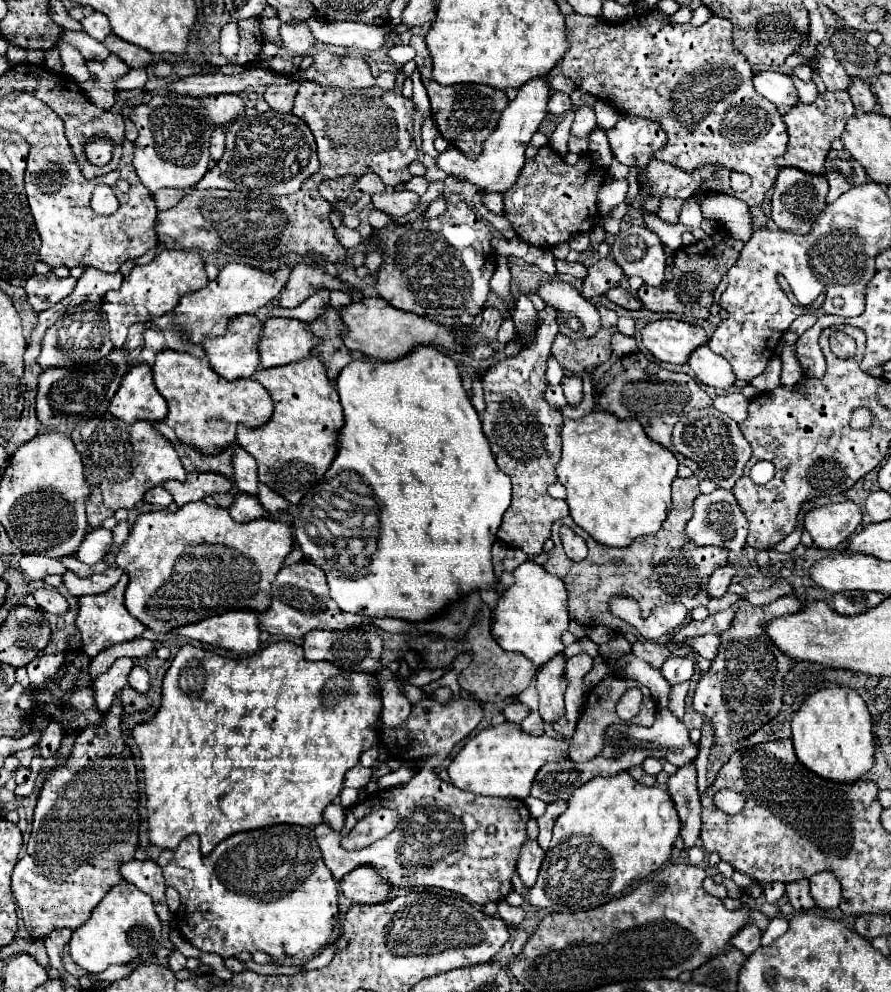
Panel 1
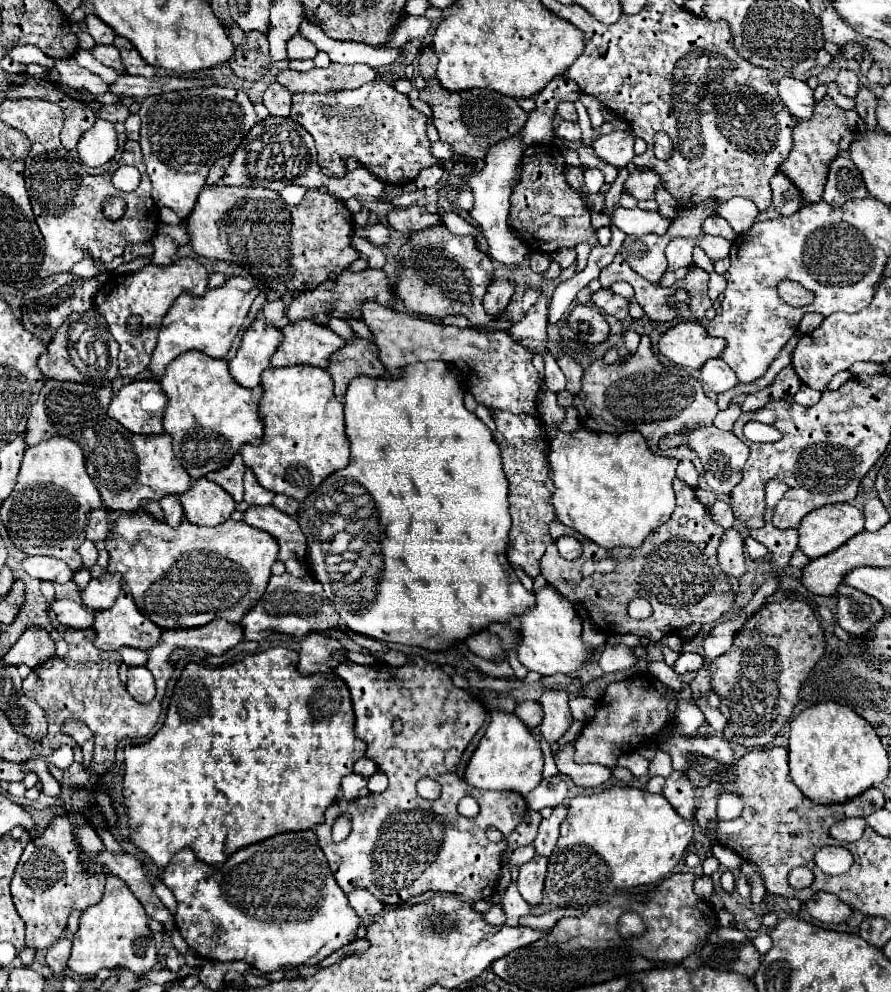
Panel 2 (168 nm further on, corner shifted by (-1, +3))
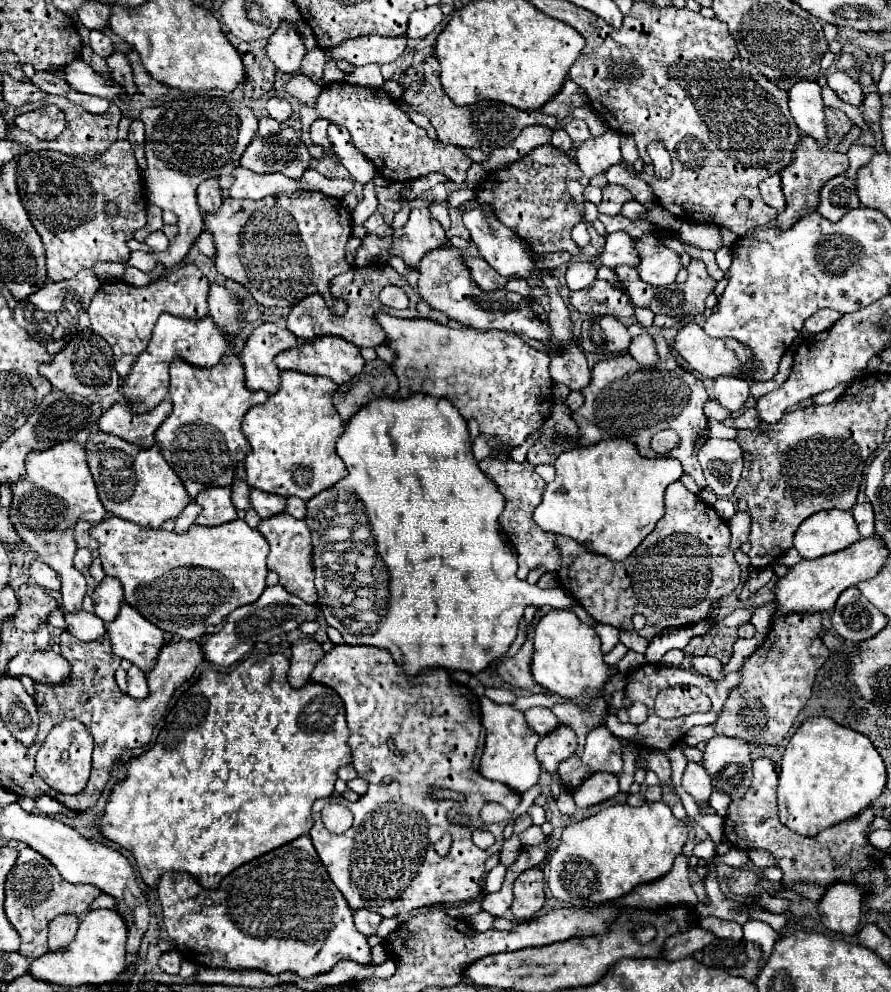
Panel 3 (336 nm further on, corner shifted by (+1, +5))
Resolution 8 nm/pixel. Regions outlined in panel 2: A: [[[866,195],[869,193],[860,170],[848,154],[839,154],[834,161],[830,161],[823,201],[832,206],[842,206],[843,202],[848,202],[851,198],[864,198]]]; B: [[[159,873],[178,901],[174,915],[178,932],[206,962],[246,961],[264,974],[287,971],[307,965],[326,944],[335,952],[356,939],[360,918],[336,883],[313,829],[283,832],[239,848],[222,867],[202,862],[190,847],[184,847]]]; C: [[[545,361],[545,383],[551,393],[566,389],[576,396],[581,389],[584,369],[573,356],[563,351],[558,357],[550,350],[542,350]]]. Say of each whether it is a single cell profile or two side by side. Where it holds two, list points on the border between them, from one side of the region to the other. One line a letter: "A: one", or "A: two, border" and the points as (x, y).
A: one
B: one
C: two, border (557, 357), (557, 366), (566, 381), (565, 388)

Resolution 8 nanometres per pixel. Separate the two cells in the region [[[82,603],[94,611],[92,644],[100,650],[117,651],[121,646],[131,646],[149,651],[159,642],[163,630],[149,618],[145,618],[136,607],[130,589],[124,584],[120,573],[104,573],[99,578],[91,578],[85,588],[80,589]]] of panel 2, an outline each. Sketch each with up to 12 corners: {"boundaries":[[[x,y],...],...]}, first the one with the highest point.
{"boundaries":[[[120,573],[91,578],[80,589],[93,611],[109,609],[124,585]],[[125,584],[94,611],[92,644],[149,651],[163,632],[139,612]]]}

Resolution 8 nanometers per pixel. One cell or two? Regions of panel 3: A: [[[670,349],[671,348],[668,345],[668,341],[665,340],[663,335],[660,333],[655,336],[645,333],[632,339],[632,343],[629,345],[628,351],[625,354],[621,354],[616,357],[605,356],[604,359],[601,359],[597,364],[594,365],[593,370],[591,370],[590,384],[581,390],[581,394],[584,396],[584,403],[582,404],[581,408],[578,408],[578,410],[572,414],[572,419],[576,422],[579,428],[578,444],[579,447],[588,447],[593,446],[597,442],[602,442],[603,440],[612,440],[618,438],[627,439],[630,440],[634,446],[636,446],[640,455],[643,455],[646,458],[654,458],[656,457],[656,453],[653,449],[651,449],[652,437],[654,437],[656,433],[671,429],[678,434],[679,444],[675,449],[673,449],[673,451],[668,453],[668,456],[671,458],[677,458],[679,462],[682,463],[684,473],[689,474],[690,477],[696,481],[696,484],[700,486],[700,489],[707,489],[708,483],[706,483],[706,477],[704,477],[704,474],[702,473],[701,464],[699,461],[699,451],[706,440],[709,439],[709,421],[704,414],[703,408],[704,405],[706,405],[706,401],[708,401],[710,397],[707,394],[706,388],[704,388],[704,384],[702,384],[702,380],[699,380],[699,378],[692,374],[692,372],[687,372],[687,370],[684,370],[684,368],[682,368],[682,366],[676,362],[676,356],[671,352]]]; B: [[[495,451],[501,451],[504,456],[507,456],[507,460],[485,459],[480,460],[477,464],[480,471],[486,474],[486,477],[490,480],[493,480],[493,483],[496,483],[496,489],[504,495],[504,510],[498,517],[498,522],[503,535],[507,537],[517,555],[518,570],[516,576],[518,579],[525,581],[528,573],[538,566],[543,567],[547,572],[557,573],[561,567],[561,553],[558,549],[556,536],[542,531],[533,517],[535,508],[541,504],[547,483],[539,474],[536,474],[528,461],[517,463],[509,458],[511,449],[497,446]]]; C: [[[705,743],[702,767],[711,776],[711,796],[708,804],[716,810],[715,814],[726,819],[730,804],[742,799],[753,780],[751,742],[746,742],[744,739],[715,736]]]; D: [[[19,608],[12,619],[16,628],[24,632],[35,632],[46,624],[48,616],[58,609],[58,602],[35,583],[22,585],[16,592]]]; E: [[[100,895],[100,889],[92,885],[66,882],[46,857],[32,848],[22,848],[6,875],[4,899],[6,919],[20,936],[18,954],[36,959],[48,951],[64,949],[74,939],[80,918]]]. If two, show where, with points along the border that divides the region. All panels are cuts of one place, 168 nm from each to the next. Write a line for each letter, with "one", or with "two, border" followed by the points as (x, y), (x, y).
A: two, border (653, 336), (653, 344), (658, 357), (653, 364), (642, 366), (626, 352)
B: one
C: one
D: one
E: two, border (80, 917), (74, 914), (59, 914), (47, 925), (46, 938), (49, 950)

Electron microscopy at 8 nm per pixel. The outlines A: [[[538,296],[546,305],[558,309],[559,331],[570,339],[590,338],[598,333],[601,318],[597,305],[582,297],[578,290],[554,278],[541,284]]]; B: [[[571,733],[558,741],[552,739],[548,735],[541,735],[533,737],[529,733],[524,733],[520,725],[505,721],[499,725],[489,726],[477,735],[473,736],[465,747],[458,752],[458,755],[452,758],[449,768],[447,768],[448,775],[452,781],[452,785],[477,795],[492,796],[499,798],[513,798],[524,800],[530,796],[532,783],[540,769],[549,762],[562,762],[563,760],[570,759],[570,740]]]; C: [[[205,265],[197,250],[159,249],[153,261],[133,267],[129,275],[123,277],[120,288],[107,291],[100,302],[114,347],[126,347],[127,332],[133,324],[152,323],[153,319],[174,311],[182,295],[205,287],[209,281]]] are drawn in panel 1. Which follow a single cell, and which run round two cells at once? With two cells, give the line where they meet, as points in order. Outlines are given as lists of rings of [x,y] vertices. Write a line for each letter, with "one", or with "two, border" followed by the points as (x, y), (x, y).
A: one
B: one
C: one

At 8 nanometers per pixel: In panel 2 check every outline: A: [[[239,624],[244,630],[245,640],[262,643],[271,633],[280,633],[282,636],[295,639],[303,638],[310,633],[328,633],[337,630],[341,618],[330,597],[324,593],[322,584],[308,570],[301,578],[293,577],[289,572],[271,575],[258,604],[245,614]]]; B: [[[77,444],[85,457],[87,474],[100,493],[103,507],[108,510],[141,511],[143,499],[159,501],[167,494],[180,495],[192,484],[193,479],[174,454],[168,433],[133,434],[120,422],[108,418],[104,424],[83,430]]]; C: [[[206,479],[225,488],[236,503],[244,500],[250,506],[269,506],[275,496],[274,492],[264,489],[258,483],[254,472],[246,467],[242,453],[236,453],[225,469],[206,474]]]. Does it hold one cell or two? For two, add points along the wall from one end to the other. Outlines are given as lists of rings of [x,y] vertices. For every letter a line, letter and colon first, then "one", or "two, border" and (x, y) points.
A: one
B: one
C: two, border (247, 468), (242, 479), (243, 499)

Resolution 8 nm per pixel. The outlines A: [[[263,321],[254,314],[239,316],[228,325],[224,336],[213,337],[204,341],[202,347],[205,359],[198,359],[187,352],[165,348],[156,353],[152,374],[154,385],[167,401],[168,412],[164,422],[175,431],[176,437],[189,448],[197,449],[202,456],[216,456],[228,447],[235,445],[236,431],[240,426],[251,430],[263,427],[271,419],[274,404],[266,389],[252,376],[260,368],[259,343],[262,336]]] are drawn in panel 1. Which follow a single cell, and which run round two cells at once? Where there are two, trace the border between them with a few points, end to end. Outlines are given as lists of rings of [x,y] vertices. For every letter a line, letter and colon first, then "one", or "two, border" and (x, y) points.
A: two, border (204, 360), (226, 380), (234, 381), (241, 378), (251, 378)

